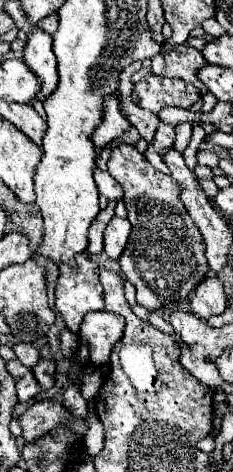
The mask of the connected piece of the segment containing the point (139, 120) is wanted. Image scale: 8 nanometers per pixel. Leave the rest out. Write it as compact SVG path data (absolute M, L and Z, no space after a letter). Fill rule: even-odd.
M132 64L120 74L120 86L118 86L118 98L120 98L120 110L124 110L126 120L140 132L140 136L144 136L148 142L154 138L154 132L160 124L158 116L152 112L146 112L142 108L138 108L132 100L132 82L130 76L136 72L138 68L132 68Z

